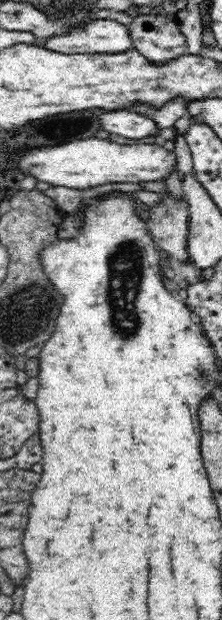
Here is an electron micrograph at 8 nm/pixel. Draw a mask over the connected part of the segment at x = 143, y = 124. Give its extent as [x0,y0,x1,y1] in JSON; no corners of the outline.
[96,109,161,141]

